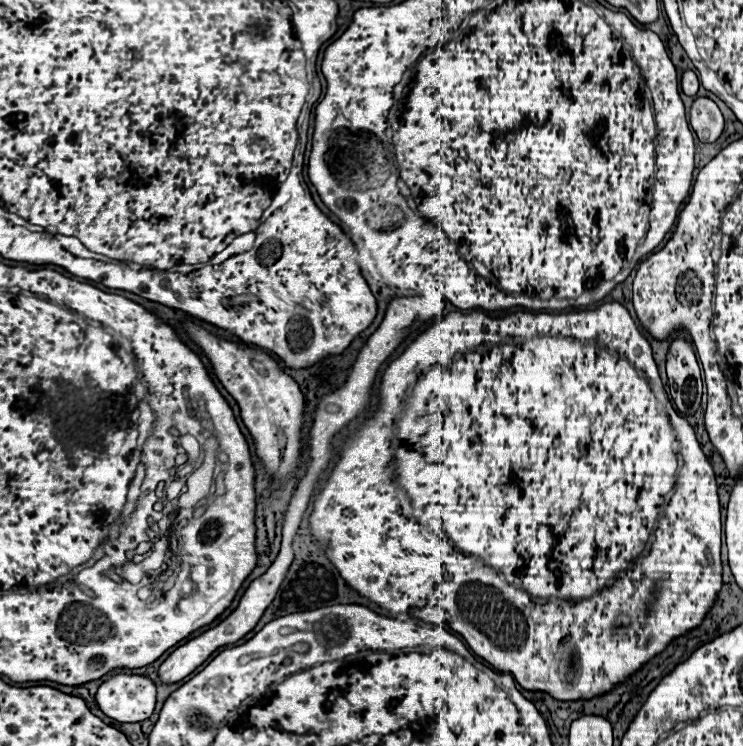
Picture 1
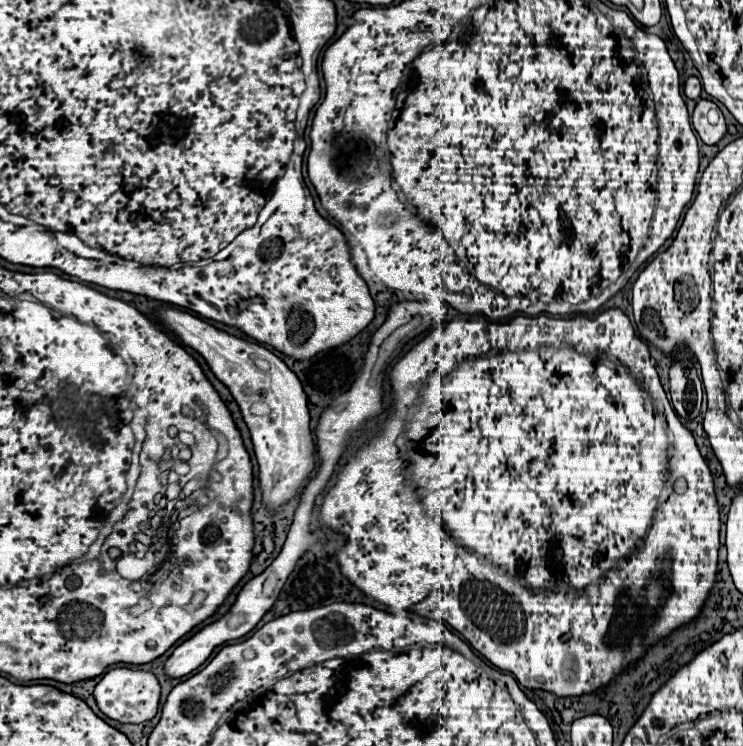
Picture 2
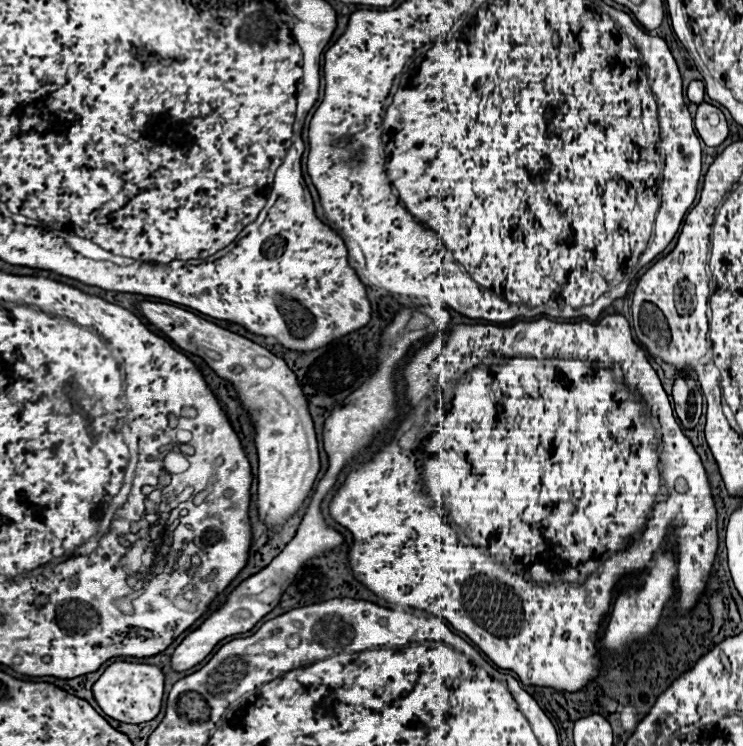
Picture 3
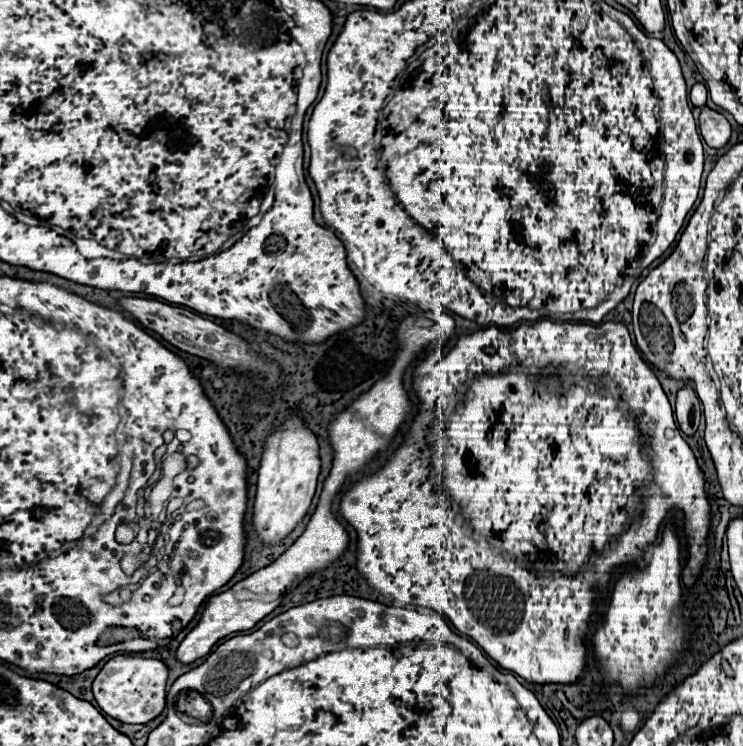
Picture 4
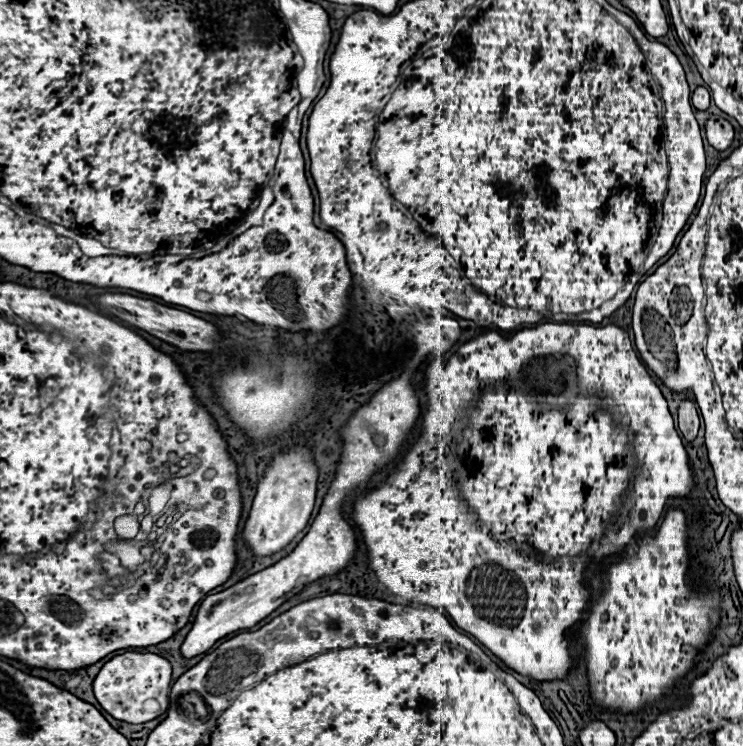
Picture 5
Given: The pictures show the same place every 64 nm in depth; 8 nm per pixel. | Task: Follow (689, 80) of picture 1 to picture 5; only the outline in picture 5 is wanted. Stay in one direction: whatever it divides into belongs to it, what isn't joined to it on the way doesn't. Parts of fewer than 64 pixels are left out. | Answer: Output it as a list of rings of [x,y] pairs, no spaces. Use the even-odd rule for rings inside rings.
[[[696,88],[694,90],[694,94],[692,94],[692,104],[694,104],[694,108],[696,110],[708,110],[708,106],[710,106],[710,94],[708,94],[708,90],[706,88]]]

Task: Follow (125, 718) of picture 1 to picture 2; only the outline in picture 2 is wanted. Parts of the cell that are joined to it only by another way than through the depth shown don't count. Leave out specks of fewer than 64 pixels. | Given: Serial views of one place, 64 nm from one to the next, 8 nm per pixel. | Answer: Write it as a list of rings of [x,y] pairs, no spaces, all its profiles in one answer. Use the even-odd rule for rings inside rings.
[[[116,666],[108,670],[102,680],[94,688],[94,698],[100,706],[100,710],[118,722],[124,724],[140,724],[146,720],[152,720],[158,712],[160,702],[160,682],[154,672],[150,670],[134,670],[128,666]]]

